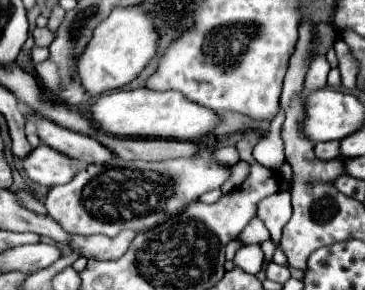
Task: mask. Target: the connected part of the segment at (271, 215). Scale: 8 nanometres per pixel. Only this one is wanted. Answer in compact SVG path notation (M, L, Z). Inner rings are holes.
M279 191L259 203L259 219L265 223L265 227L271 233L271 241L279 241L283 227L291 219L291 193Z

